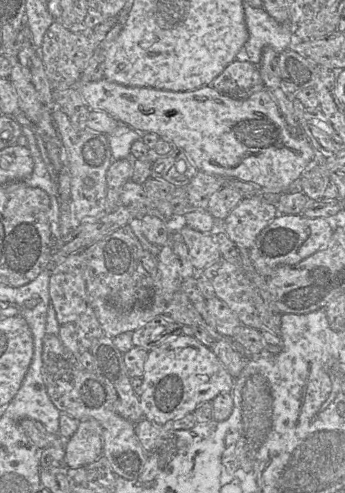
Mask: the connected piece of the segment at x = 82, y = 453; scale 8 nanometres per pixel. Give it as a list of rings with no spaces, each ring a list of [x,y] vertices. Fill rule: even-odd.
[[[94,420],[79,422],[76,432],[64,443],[65,462],[69,468],[98,460],[103,454],[101,428]]]

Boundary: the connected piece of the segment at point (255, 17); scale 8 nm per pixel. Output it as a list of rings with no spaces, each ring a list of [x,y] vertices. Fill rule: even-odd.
[[[244,3],[245,21],[249,32],[242,55],[249,62],[258,65],[264,47],[271,47],[277,53],[289,49],[292,44],[293,27],[274,20],[262,8]]]

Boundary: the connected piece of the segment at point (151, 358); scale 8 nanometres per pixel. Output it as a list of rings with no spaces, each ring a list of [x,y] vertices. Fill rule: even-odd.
[[[182,333],[168,336],[148,352],[142,375],[142,393],[138,396],[143,418],[165,425],[193,413],[204,402],[211,402],[220,393],[230,393],[234,378],[211,348]]]

